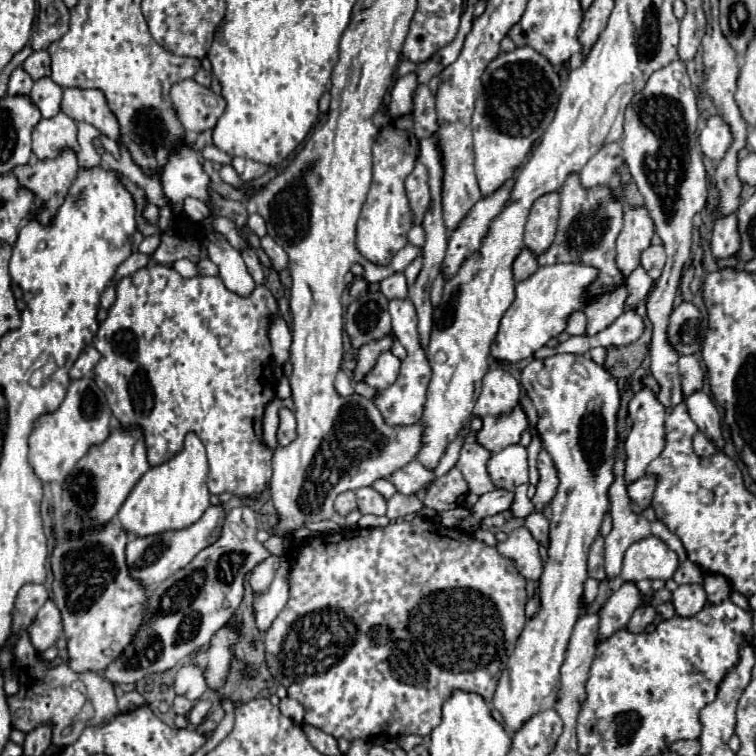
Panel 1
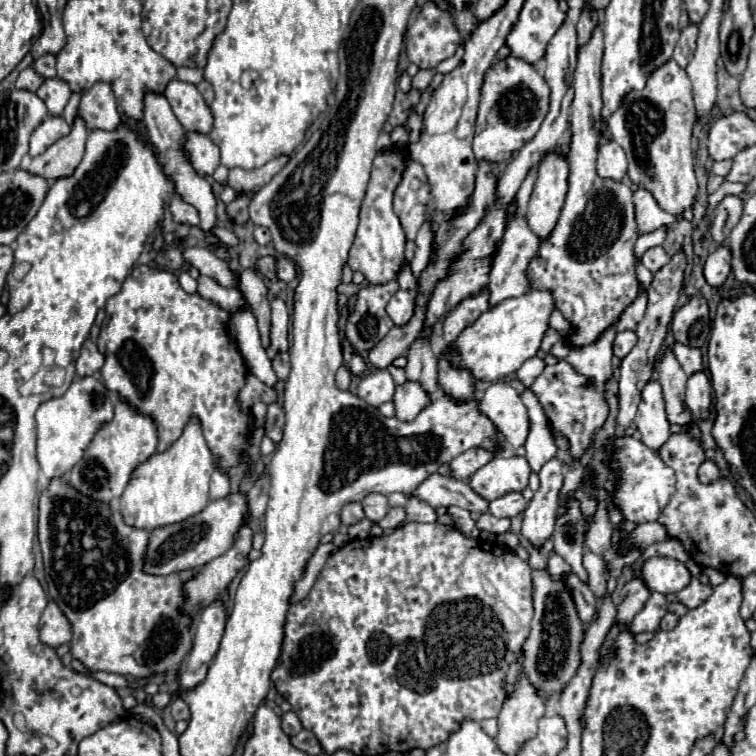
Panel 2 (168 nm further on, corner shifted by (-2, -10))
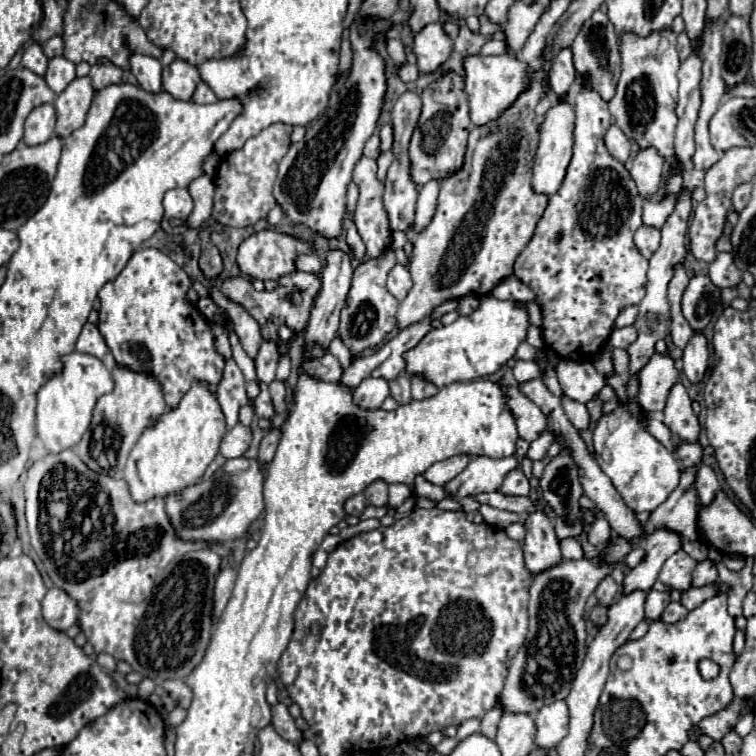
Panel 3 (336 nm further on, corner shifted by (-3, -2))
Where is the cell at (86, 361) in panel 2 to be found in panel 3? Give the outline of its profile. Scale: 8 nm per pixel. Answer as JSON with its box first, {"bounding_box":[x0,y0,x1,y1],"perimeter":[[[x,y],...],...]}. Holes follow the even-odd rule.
{"bounding_box":[77,323,109,359],"perimeter":[[[85,323],[85,325],[83,325],[81,335],[79,335],[79,339],[77,339],[77,351],[95,355],[95,357],[99,357],[99,359],[109,351],[107,345],[105,345],[103,335],[101,335],[99,329],[97,329],[97,325],[93,325],[93,323]]]}

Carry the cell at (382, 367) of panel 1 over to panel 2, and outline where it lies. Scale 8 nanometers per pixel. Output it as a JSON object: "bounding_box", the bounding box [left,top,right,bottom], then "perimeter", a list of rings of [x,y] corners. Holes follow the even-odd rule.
{"bounding_box":[358,369,394,407],"perimeter":[[[372,369],[362,377],[358,385],[358,395],[372,407],[380,407],[386,401],[392,401],[394,395],[394,379],[388,369]]]}

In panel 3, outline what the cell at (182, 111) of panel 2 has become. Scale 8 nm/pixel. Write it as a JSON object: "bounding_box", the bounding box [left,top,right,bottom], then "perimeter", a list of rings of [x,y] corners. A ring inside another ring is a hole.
{"bounding_box":[163,59,201,101],"perimeter":[[[175,59],[171,65],[163,67],[163,89],[171,93],[175,99],[189,101],[199,83],[201,77],[197,67],[185,63],[183,59]]]}

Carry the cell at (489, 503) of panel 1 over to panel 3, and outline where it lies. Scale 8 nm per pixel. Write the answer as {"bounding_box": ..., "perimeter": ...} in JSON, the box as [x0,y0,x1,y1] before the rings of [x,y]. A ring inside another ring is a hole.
{"bounding_box":[499,467,529,495],"perimeter":[[[521,467],[509,471],[509,475],[505,475],[505,481],[499,489],[505,495],[529,495],[529,479],[523,475]]]}

